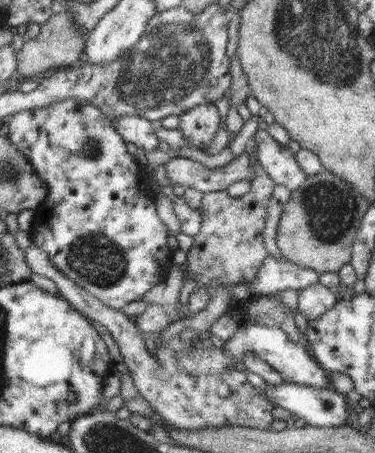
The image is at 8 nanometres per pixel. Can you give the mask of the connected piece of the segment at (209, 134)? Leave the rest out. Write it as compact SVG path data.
M214 102L193 106L179 114L179 129L191 147L207 148L221 125L221 115Z

